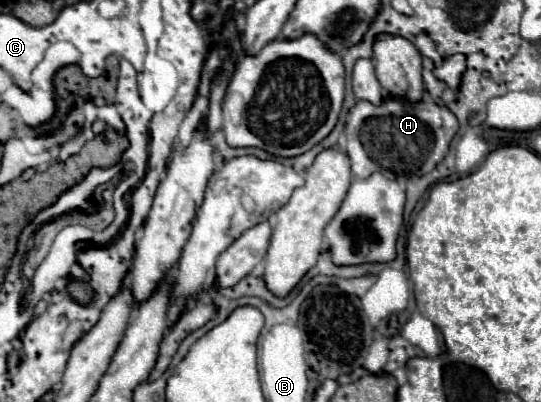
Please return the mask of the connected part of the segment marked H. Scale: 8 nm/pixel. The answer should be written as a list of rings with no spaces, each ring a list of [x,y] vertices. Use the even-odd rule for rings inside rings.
[[[387,97],[375,107],[367,101],[359,101],[349,113],[345,131],[345,151],[351,161],[351,173],[359,179],[367,179],[373,173],[381,173],[387,179],[423,177],[443,161],[457,129],[459,123],[455,115],[435,103],[409,103],[405,99]]]

